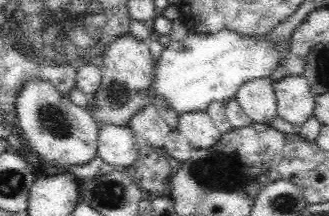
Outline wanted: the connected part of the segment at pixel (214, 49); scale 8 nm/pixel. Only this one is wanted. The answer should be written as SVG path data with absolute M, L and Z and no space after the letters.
M228 29L214 34L188 34L182 41L170 41L155 60L155 74L150 86L150 102L156 97L166 99L178 116L192 112L207 112L212 102L226 103L234 99L237 88L250 79L269 78L289 39L272 42L269 36L239 36Z

